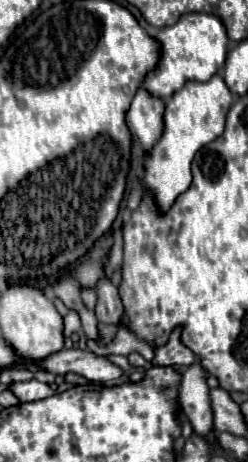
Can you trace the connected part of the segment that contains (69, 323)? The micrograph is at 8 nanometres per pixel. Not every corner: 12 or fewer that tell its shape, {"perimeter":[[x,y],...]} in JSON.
{"perimeter":[[76,311],[64,317],[64,337],[80,331],[80,317]]}

